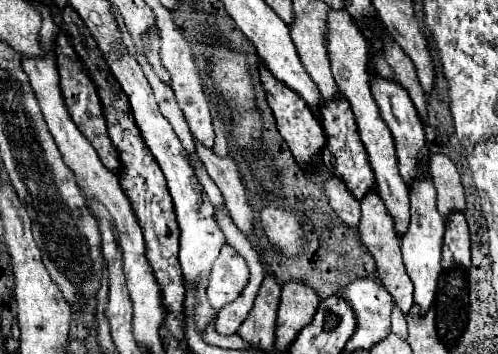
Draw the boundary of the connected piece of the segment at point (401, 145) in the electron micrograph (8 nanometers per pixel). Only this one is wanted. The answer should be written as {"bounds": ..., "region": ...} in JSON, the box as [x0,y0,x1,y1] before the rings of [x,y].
{"bounds":[371,73,429,183],"region":[[[377,73],[371,75],[371,93],[379,107],[381,119],[387,123],[389,131],[393,133],[395,147],[397,147],[397,159],[399,159],[399,171],[401,171],[403,179],[407,183],[411,183],[411,179],[415,179],[419,175],[419,161],[423,161],[427,167],[427,159],[429,159],[429,151],[425,147],[423,125],[417,115],[417,109],[413,107],[407,91],[399,83],[395,83],[393,79],[385,79],[385,77],[381,79],[381,75],[377,75]]]}

